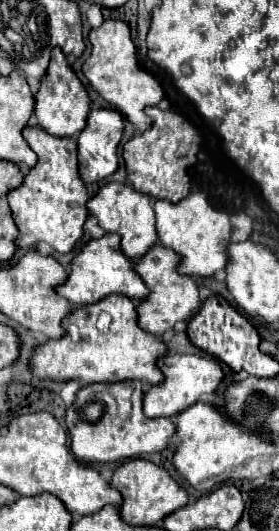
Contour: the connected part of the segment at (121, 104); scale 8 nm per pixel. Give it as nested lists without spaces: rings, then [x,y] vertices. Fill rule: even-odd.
[[[107,19],[101,27],[91,29],[89,43],[91,55],[83,65],[85,77],[103,99],[113,103],[125,115],[125,119],[135,125],[135,131],[139,133],[147,131],[153,125],[153,119],[143,109],[159,105],[159,101],[163,99],[163,89],[153,75],[141,69],[135,55],[137,53],[135,43],[131,41],[129,25],[117,19]]]

